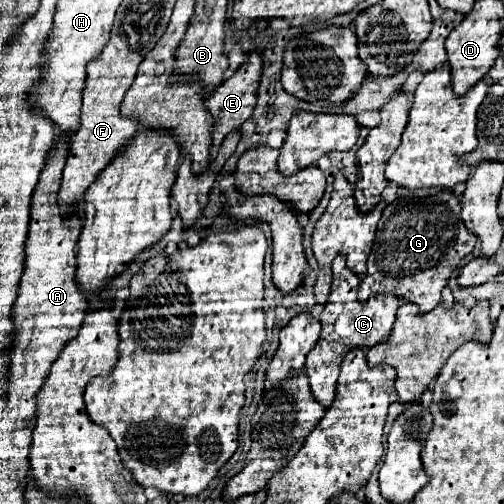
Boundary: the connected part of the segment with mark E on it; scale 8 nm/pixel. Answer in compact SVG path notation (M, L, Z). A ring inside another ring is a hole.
M249 53L247 55L249 61L245 65L241 65L231 79L223 81L207 99L207 111L211 113L213 117L213 129L211 129L211 137L213 137L213 145L211 145L211 155L209 155L209 161L215 159L223 139L237 131L251 115L253 115L253 109L255 109L255 103L257 103L257 87L259 87L259 81L261 81L261 73L263 73L263 61L261 61L261 55L259 53Z

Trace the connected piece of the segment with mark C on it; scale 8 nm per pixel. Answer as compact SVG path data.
M379 295L375 299L369 299L367 303L359 303L359 301L353 301L353 303L327 303L321 311L321 339L319 343L313 347L313 351L307 355L307 363L305 363L305 373L309 377L309 387L311 387L311 393L315 395L315 401L317 401L317 395L333 395L333 389L335 389L335 381L337 381L337 369L339 369L339 363L343 359L343 355L355 347L363 347L363 349L369 349L377 343L385 343L391 335L391 329L393 329L393 323L395 323L395 313L399 309L401 301L399 299L391 299L391 295Z

